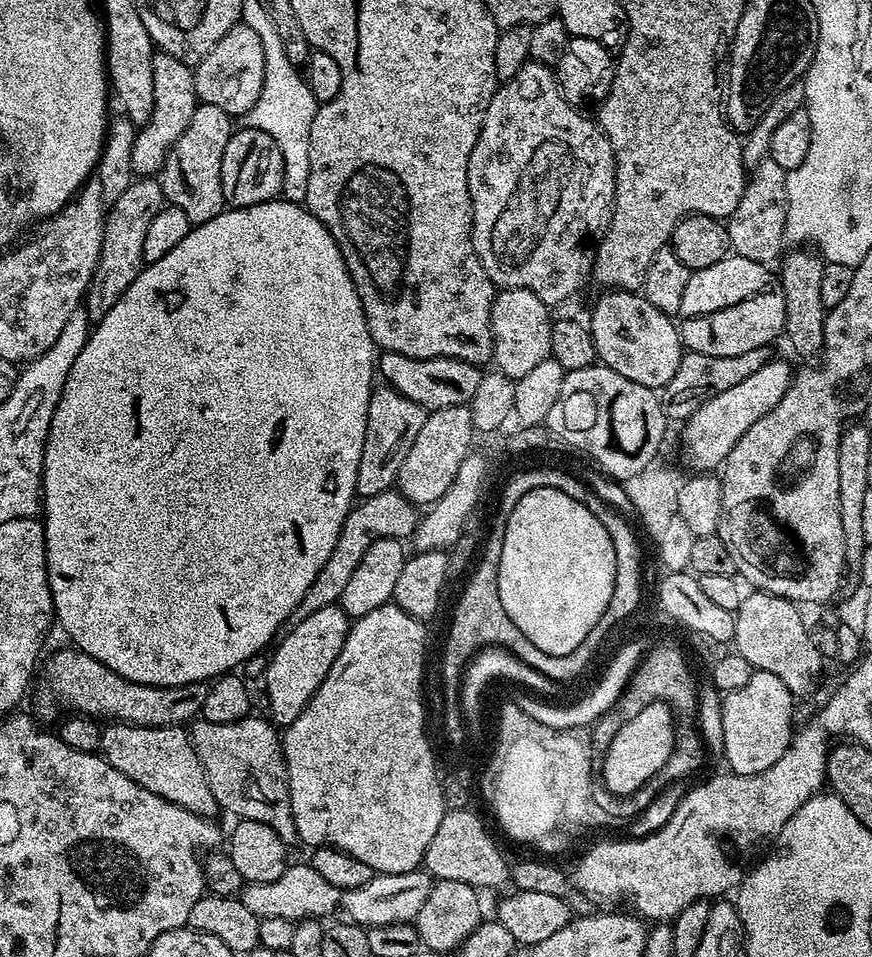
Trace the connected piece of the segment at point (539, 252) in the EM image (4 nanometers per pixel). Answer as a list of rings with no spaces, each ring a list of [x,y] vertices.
[[[529,62],[524,64],[518,74],[503,81],[497,87],[494,98],[490,98],[490,106],[486,106],[486,118],[482,122],[482,130],[478,134],[478,142],[474,142],[474,150],[470,154],[468,167],[468,185],[470,186],[470,202],[472,203],[472,241],[474,250],[497,289],[525,288],[534,294],[543,304],[555,306],[568,300],[592,275],[594,253],[612,220],[612,204],[616,200],[616,159],[608,136],[601,130],[595,119],[583,116],[583,111],[569,104],[562,94],[560,83],[556,80],[553,69],[547,64]]]

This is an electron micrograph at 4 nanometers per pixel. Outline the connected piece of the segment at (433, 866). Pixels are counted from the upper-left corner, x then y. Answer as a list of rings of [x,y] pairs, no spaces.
[[[472,810],[445,811],[438,831],[430,838],[422,865],[423,871],[436,880],[466,882],[471,888],[485,890],[496,888],[499,884],[508,884],[510,864],[504,861],[496,840],[484,829],[484,824],[472,813]]]

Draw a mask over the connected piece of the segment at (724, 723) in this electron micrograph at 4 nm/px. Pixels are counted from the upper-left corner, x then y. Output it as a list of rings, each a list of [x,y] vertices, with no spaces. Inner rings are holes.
[[[753,671],[750,682],[739,690],[723,693],[720,704],[720,736],[724,739],[724,760],[740,776],[753,776],[778,762],[792,741],[793,694],[775,674]]]

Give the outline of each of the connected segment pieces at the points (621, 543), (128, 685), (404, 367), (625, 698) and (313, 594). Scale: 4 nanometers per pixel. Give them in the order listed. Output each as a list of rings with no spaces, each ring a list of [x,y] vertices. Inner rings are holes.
[[[594,497],[593,500],[590,500],[590,504],[594,518],[598,518],[598,522],[602,522],[602,526],[606,526],[606,534],[610,534],[610,542],[614,542],[614,562],[616,563],[614,594],[610,598],[610,602],[606,606],[602,618],[594,626],[594,630],[590,630],[590,634],[586,634],[584,644],[578,645],[574,651],[570,652],[568,659],[554,659],[554,682],[564,682],[564,680],[574,679],[583,670],[584,663],[588,660],[588,655],[607,638],[608,631],[623,616],[630,615],[640,604],[640,587],[644,584],[644,572],[640,567],[644,564],[644,552],[640,549],[639,538],[636,537],[635,530],[602,497]]]
[[[72,646],[67,647],[54,653],[48,661],[45,659],[39,669],[34,692],[36,688],[36,700],[42,707],[65,708],[65,713],[91,718],[109,716],[109,721],[131,724],[138,728],[174,728],[187,725],[200,716],[202,702],[206,702],[208,693],[207,683],[150,686],[142,682],[130,682],[85,652]]]
[[[381,351],[378,356],[378,376],[387,387],[398,394],[410,398],[415,404],[420,404],[425,410],[448,408],[459,404],[471,405],[474,390],[478,390],[482,372],[475,364],[467,364],[454,358],[430,358],[415,360],[406,354]]]
[[[660,644],[657,648],[655,646],[648,648],[633,670],[619,700],[616,701],[614,712],[620,715],[620,718],[627,718],[638,714],[645,706],[650,706],[650,702],[668,704],[676,723],[674,750],[670,758],[666,758],[666,766],[662,766],[662,770],[658,770],[654,778],[646,778],[646,782],[642,782],[642,786],[638,786],[638,790],[634,790],[628,796],[618,798],[603,786],[592,789],[594,802],[606,810],[606,814],[624,818],[627,822],[632,820],[628,812],[639,816],[664,788],[687,781],[687,776],[694,775],[704,764],[704,740],[696,729],[696,680],[688,669],[687,658],[680,653],[680,648],[676,644]]]
[[[389,490],[382,494],[374,494],[363,502],[357,503],[340,528],[338,542],[334,542],[334,550],[330,550],[330,558],[326,558],[326,566],[322,566],[318,578],[310,582],[310,590],[302,594],[302,602],[298,602],[294,613],[295,619],[310,618],[314,610],[339,601],[342,590],[346,590],[346,582],[350,582],[358,562],[362,562],[362,554],[366,554],[373,540],[392,536],[395,540],[403,541],[415,532],[417,523],[417,505],[409,504],[399,491]]]

